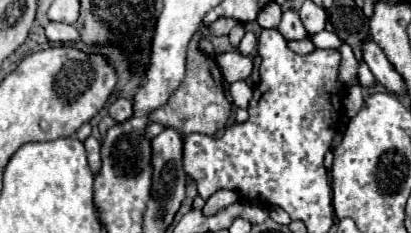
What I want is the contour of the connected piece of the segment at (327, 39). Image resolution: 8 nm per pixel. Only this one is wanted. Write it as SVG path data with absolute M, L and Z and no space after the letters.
M321 31L321 33L313 35L311 41L315 43L317 49L339 49L341 47L341 39L331 31Z

